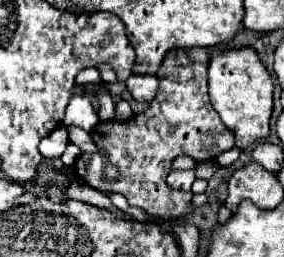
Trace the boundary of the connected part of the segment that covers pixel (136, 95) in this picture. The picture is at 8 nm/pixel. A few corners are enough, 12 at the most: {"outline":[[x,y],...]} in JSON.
{"outline":[[155,75],[127,79],[127,89],[141,103],[153,101],[159,87]]}

